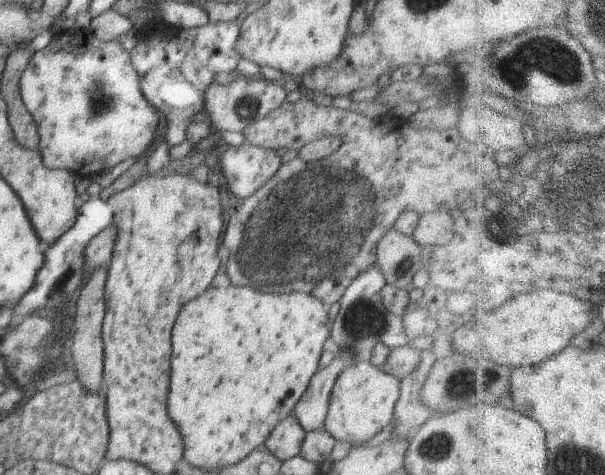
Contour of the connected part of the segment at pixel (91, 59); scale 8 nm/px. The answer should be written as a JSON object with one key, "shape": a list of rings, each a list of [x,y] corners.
{"shape":[[[89,30],[80,31],[74,35],[62,33],[54,38],[49,38],[49,43],[42,50],[36,51],[30,59],[26,70],[20,79],[20,90],[23,103],[34,117],[37,129],[40,135],[40,142],[38,144],[38,151],[42,155],[43,163],[50,169],[66,169],[72,172],[73,176],[82,170],[94,170],[96,164],[100,160],[100,170],[110,169],[115,167],[120,162],[128,160],[128,158],[136,158],[144,153],[154,140],[156,132],[158,132],[158,113],[157,110],[147,101],[141,89],[141,82],[139,74],[136,72],[131,61],[131,54],[122,47],[118,40],[101,41],[94,37]]]}

